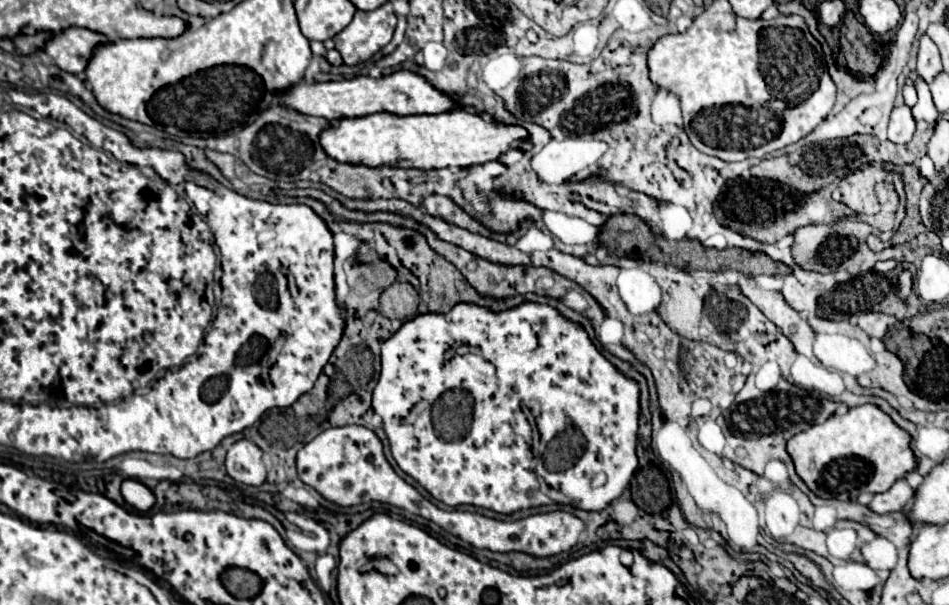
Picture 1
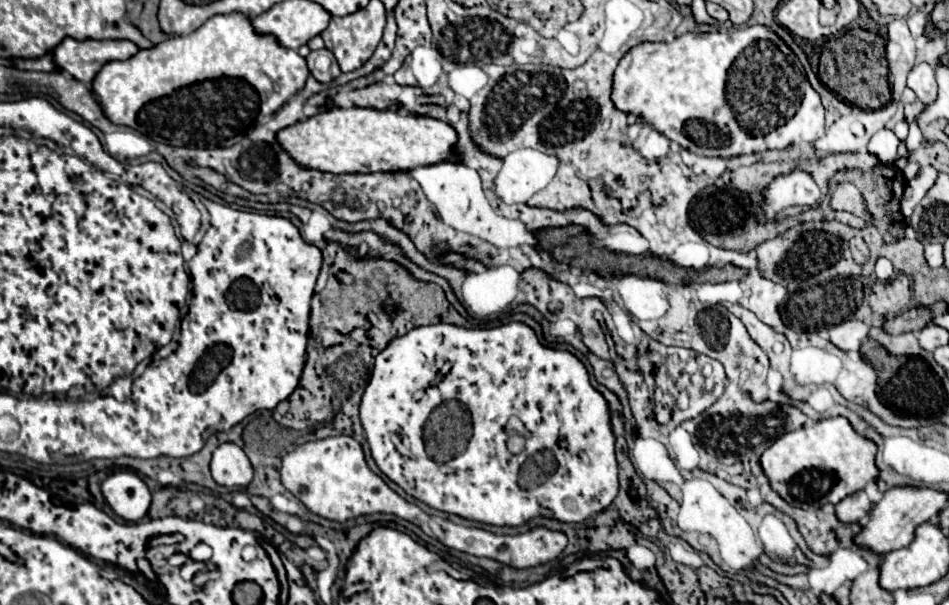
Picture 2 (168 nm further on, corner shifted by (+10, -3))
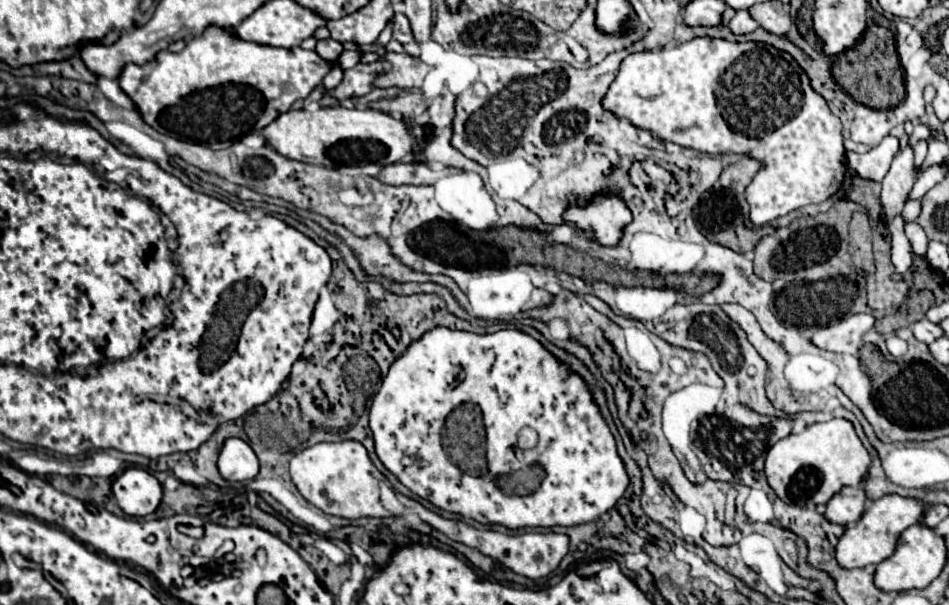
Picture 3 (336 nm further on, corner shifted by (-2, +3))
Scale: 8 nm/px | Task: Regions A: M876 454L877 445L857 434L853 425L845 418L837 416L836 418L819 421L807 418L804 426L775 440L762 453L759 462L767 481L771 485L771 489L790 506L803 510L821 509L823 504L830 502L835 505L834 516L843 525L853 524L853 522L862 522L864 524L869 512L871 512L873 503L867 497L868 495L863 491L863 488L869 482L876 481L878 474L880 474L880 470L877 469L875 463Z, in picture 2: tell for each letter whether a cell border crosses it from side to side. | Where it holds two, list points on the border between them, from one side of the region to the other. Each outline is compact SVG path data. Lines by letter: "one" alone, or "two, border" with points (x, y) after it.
A: two, border (862, 490), (859, 489), (846, 495), (835, 505)

